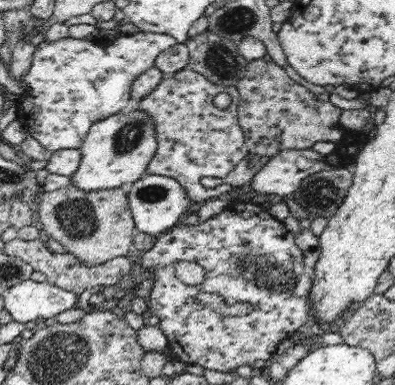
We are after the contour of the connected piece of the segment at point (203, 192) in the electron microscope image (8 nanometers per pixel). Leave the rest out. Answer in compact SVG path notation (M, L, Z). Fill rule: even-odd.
M189 68L164 75L151 94L141 98L136 109L149 115L155 129L157 150L149 162L145 174L165 175L179 182L190 202L203 204L230 193L230 185L221 184L214 188L201 185L203 176L225 178L248 154L245 135L238 121L239 91L234 86L219 86L202 74ZM217 94L230 94L231 105L220 110L213 105Z

